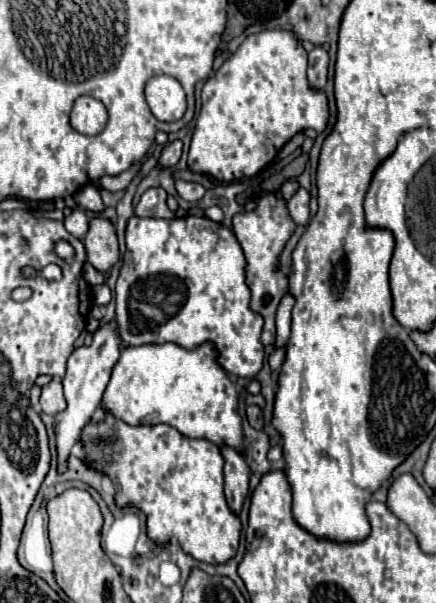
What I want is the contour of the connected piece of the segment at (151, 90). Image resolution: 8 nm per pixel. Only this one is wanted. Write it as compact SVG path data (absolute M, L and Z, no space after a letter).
M152 77L146 85L146 101L160 121L176 121L184 115L186 93L174 77Z

